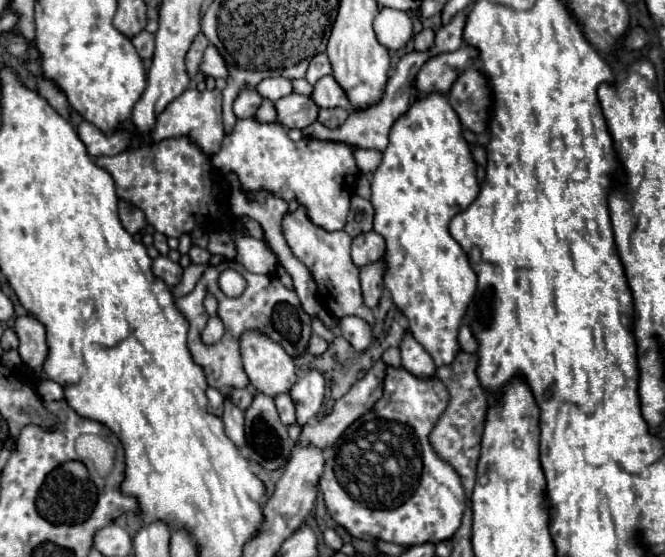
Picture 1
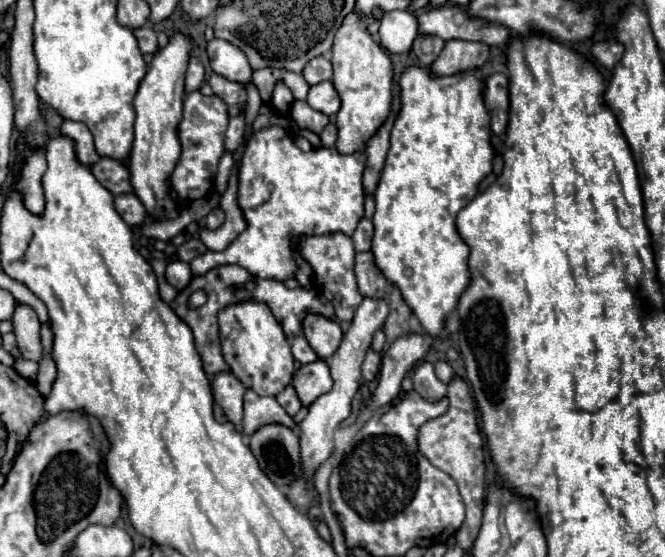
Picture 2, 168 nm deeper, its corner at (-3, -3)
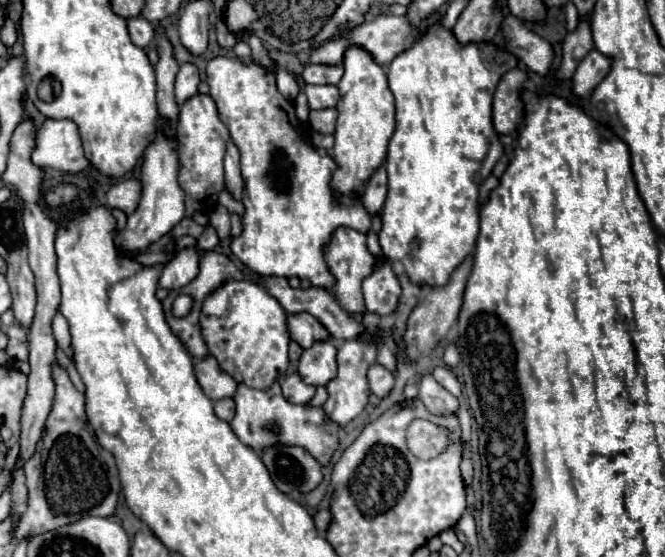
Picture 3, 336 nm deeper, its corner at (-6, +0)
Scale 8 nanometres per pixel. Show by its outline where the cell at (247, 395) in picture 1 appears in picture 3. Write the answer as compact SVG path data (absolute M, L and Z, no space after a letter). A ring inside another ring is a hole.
M273 383L267 391L257 391L247 385L239 385L233 399L236 406L235 417L229 425L233 433L241 439L241 443L251 447L253 451L269 449L269 445L297 445L317 457L321 465L327 465L339 447L341 425L331 421L325 415L323 407L293 405L285 401L279 383Z

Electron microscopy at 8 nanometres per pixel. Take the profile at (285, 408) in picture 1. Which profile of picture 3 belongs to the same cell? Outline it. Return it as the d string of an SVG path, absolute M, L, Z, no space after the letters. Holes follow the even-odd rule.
M291 373L285 379L281 379L281 387L283 387L283 395L287 401L291 403L309 403L315 395L315 387L313 385L305 385L305 381L301 381L299 373Z

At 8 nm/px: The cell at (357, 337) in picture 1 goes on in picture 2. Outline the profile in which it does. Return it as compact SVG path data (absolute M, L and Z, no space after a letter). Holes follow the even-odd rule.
M372 348L366 350L366 358L362 362L362 378L364 380L374 380L376 372L378 372L378 366L380 366L380 354L374 352Z

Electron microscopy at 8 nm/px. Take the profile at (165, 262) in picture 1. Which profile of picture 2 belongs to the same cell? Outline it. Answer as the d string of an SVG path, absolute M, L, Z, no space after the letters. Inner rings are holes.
M174 260L166 266L166 280L176 288L176 290L182 290L186 288L186 284L190 284L192 280L192 272L190 272L190 266L182 260Z

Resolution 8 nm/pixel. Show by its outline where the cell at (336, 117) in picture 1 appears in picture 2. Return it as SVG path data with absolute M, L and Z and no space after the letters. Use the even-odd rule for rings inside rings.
M330 122L322 134L320 134L320 140L322 140L322 146L334 146L336 144L336 138L338 138L338 128L334 122Z

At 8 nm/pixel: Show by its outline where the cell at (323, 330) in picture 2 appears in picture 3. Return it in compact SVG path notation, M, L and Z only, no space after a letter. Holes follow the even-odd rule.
M297 313L287 317L287 329L293 341L297 341L303 349L309 349L315 341L323 341L329 337L327 329L309 313Z

